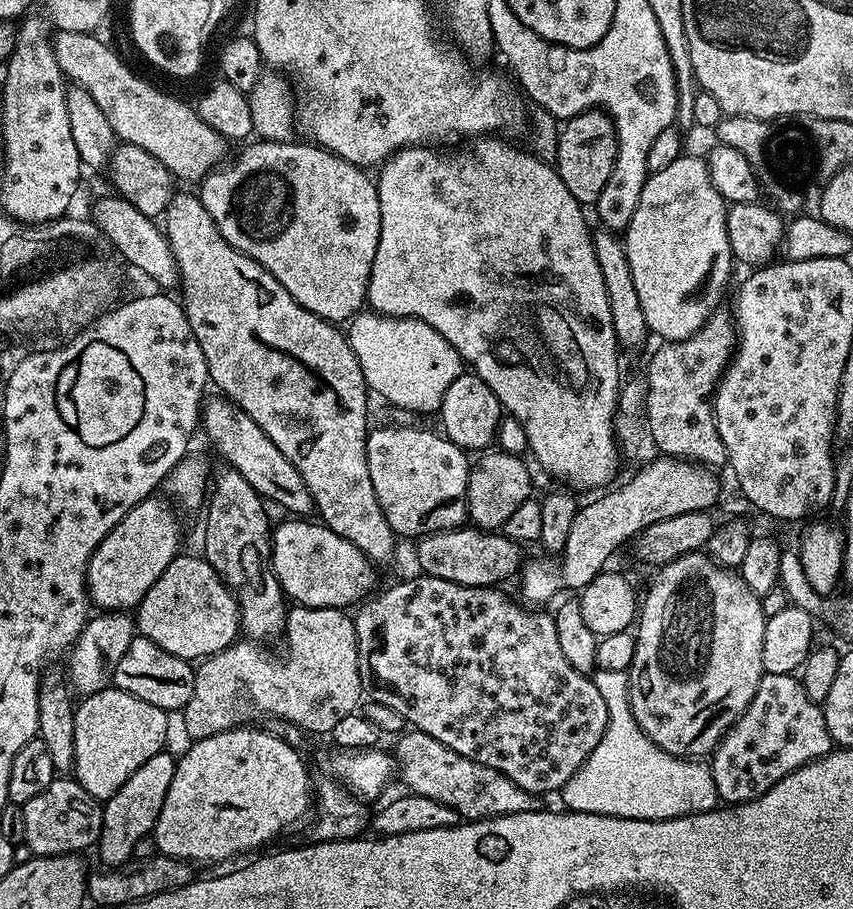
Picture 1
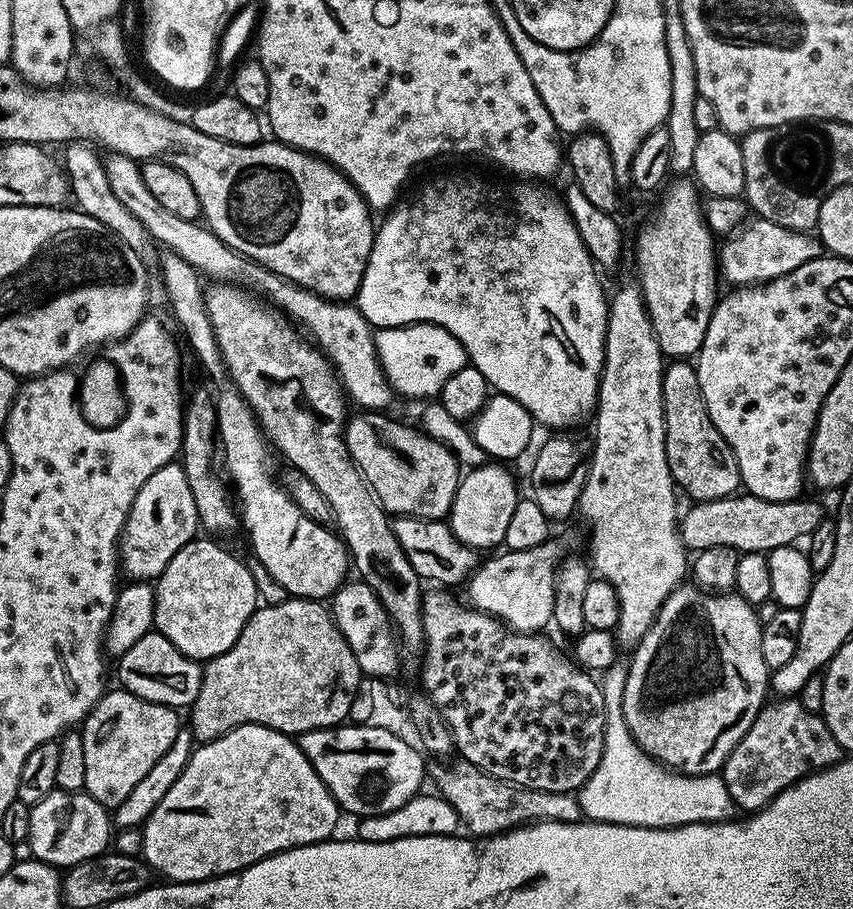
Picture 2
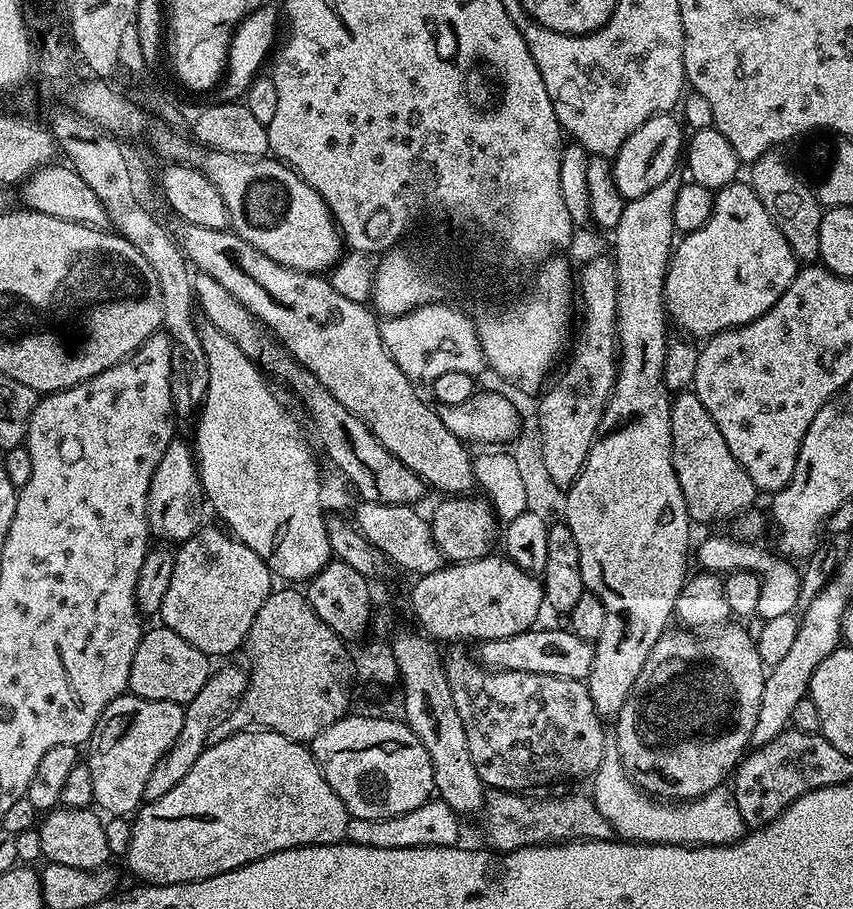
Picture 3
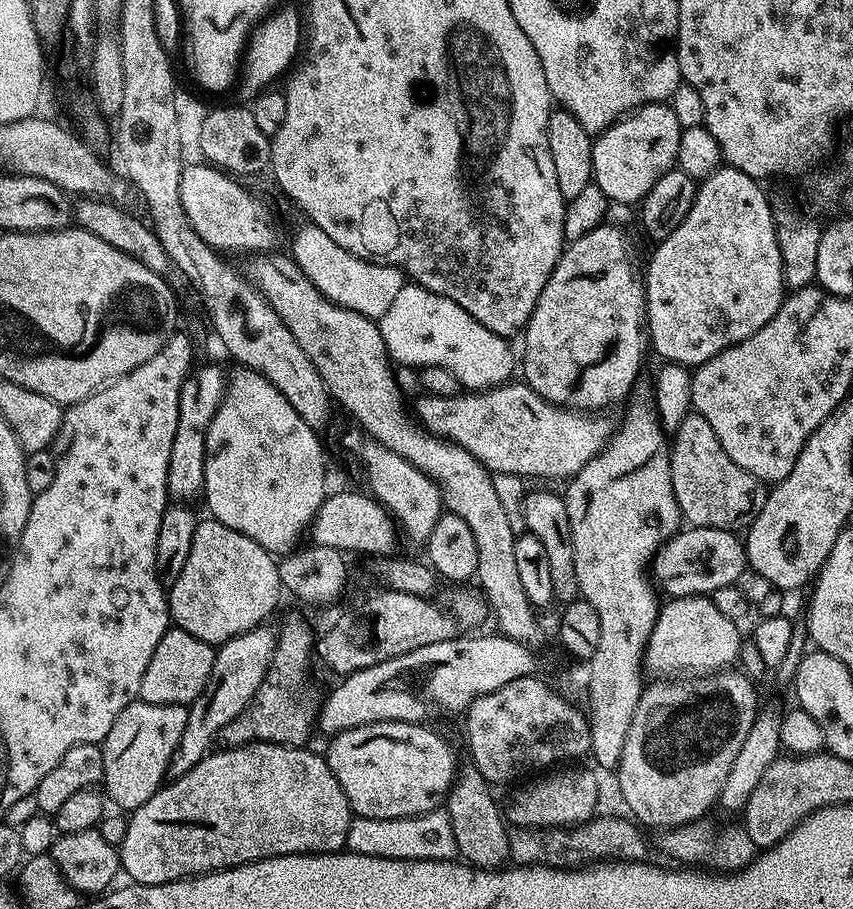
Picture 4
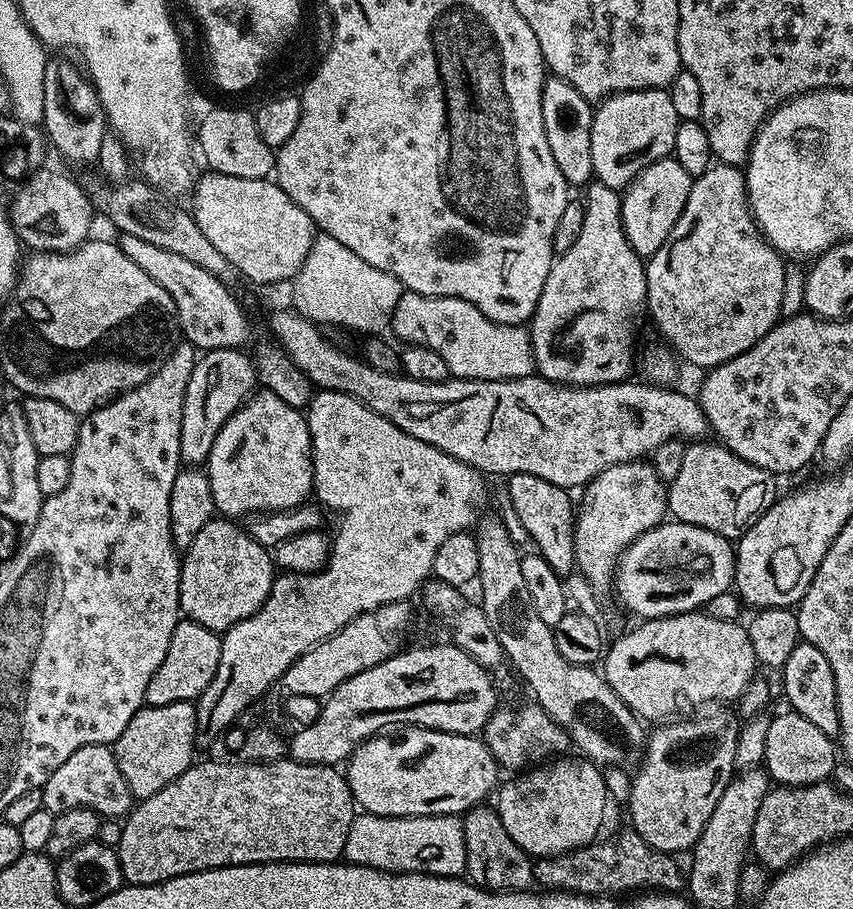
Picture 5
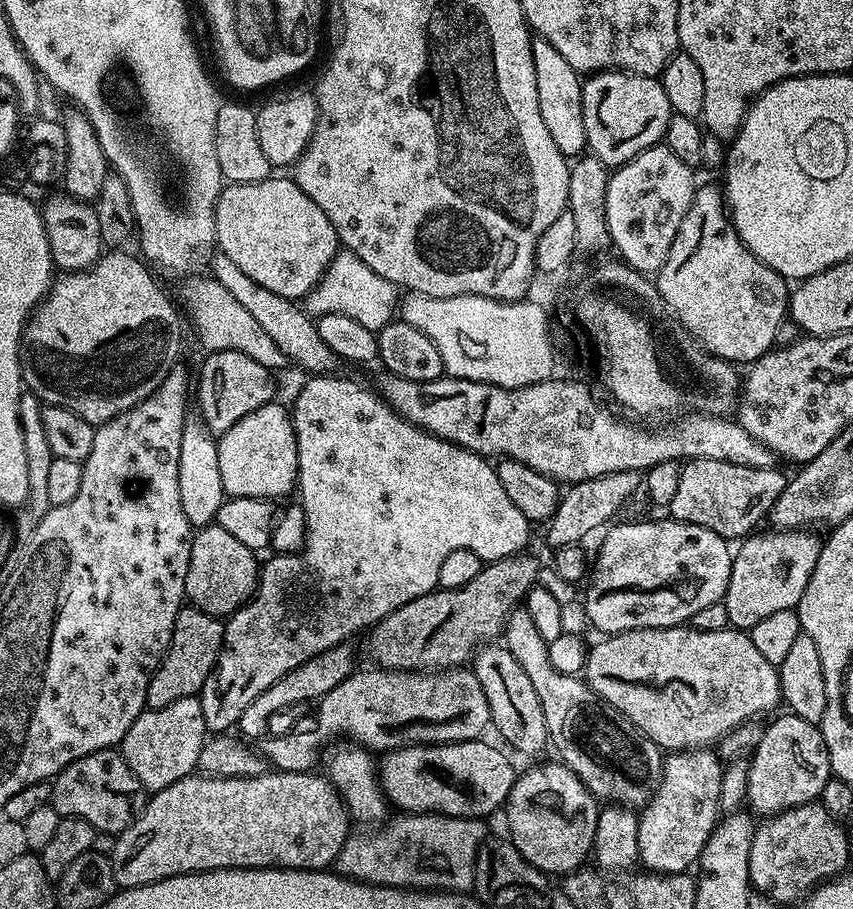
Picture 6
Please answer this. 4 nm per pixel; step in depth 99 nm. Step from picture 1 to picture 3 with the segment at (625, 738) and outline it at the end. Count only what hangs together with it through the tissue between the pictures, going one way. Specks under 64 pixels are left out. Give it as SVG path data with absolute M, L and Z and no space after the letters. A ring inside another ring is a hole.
M614 742L605 743L602 766L598 766L590 784L590 799L598 806L598 814L602 814L606 822L610 822L613 833L624 842L689 846L736 844L746 835L746 825L731 787L721 786L710 790L705 796L679 802L665 802L649 796L628 777L624 763L620 760L618 746Z

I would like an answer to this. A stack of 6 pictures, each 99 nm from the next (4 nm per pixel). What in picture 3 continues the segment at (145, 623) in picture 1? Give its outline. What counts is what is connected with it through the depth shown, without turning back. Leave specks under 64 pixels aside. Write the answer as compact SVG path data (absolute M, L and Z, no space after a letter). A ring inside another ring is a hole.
M201 527L200 531L175 549L174 575L170 577L166 598L162 598L158 620L163 627L186 638L190 646L202 650L209 658L216 658L230 655L239 644L241 647L247 641L250 626L258 610L262 610L262 602L266 602L266 598L274 590L274 577L266 562L262 562L262 558L258 558L258 554L254 554L250 546L246 546L219 527L208 527Z

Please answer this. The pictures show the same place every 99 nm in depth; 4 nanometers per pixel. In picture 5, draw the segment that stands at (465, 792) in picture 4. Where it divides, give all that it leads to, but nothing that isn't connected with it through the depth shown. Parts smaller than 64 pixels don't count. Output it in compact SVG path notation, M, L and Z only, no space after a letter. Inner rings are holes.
M477 806L463 813L466 838L466 876L472 883L490 892L526 892L533 887L533 861L528 853L507 834L492 806Z

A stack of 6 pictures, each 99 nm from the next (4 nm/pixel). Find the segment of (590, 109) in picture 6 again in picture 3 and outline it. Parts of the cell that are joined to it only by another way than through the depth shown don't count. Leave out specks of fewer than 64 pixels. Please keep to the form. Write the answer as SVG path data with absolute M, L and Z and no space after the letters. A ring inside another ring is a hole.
M665 114L642 122L642 126L638 126L638 130L634 130L634 134L622 142L618 154L611 157L614 186L618 186L618 194L622 194L625 202L642 198L642 194L654 190L654 186L666 182L666 178L677 171L676 163L681 163L686 147L686 132L681 121L677 117L676 121L674 117L675 115Z

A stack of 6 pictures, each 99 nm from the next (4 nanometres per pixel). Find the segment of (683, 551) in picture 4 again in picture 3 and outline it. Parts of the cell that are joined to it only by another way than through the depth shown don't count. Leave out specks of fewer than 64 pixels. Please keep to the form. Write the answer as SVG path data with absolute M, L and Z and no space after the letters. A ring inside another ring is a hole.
M708 536L700 545L695 545L694 560L706 572L727 574L738 570L750 570L760 577L762 598L758 598L758 615L764 620L779 618L781 614L793 614L797 611L799 602L799 580L801 569L792 564L791 559L785 558L775 551L767 552L756 542L739 542L723 540L720 536Z

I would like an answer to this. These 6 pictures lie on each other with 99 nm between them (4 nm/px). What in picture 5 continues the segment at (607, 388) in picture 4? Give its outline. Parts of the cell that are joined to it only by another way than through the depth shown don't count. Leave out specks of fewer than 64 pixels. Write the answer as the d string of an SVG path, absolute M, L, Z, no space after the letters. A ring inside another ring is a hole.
M599 182L589 183L583 192L582 231L570 250L559 253L553 259L546 286L542 286L542 294L536 303L536 313L530 321L532 353L536 356L535 371L555 384L571 384L574 388L618 384L631 377L628 375L632 372L632 359L638 356L636 319L640 312L642 316L645 311L648 298L645 261L640 253L632 249L632 243L624 233L620 217L621 193Z

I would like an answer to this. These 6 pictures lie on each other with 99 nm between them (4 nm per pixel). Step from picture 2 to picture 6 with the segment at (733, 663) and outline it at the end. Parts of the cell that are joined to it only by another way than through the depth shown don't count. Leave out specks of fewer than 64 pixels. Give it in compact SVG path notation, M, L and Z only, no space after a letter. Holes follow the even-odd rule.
M694 748L683 752L672 752L664 762L664 777L652 801L639 813L640 833L638 844L639 863L645 864L648 872L659 872L661 876L673 876L679 872L688 872L699 861L702 850L716 829L720 813L719 792L722 790L722 778L725 765L715 751L708 748Z

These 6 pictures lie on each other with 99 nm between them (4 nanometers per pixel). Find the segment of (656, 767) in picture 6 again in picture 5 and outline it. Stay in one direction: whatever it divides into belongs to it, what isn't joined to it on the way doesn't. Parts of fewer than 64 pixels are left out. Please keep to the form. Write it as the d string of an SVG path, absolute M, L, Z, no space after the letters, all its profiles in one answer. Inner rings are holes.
M486 516L474 528L480 555L479 599L509 665L515 675L517 672L528 683L531 699L568 731L568 739L581 757L599 766L635 769L644 759L645 725L624 705L595 667L566 662L566 658L558 654L553 625L542 622L542 618L534 614L530 590L526 590L526 578L522 578L522 552L516 549L507 526L496 516Z

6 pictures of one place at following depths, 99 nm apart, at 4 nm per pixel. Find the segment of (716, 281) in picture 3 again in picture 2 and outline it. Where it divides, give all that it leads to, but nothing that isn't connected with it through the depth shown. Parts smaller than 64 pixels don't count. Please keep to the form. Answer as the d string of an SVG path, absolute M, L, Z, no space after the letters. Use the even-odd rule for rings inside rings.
M752 218L727 237L718 248L718 272L732 283L732 286L755 286L769 284L774 278L782 278L782 274L790 274L790 270L798 270L798 266L806 266L815 256L821 255L822 245L815 235L807 232L795 232L778 226L774 222Z

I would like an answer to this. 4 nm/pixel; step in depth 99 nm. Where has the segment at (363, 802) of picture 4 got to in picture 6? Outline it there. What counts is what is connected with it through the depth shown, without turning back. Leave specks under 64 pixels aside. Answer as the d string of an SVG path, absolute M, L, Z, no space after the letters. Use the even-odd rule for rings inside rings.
M487 739L463 740L457 744L409 744L393 748L378 764L380 787L388 798L389 805L400 807L404 814L439 814L442 816L463 816L465 818L488 818L495 808L503 809L518 772L512 769L503 747L487 744Z

